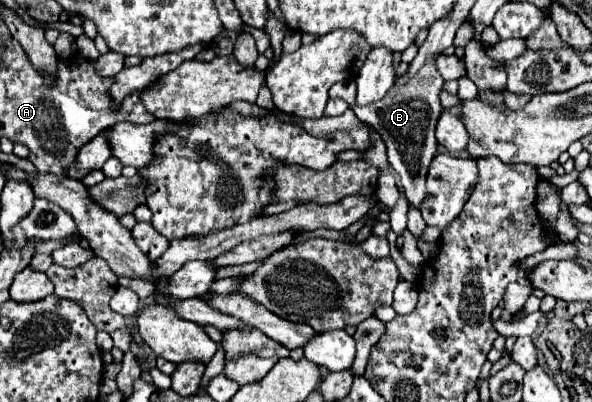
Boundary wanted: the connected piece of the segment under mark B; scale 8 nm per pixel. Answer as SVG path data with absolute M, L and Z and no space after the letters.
M428 57L424 67L404 85L392 85L390 91L376 103L370 105L356 105L356 85L354 81L340 81L330 87L330 97L346 99L350 109L356 113L356 117L362 123L368 123L376 129L376 133L386 143L386 155L390 167L400 175L400 185L404 189L404 195L408 199L410 207L420 209L420 203L426 195L426 175L430 169L430 161L436 155L438 141L434 137L436 121L442 113L438 93L444 85L444 79L440 77L436 69L436 57Z

